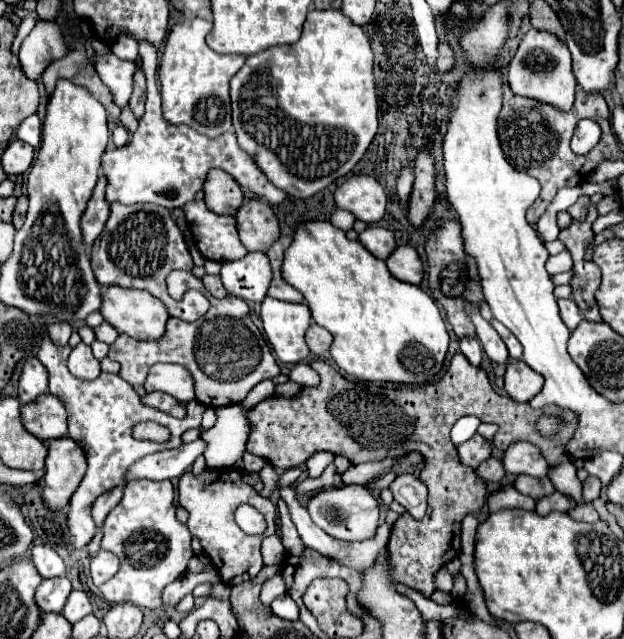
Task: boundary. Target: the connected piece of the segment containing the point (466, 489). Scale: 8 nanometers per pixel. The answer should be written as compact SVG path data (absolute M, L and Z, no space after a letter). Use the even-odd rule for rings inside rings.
M460 352L452 356L450 368L438 382L422 388L384 388L354 382L322 360L314 360L310 366L322 378L318 386L302 388L294 400L272 396L250 408L246 450L284 470L304 464L306 456L312 456L314 450L348 456L352 464L420 452L424 456L424 468L419 478L428 486L428 505L432 506L432 516L414 520L412 516L402 514L392 528L388 554L394 578L412 590L420 590L422 596L432 596L436 590L436 572L460 554L460 530L464 516L476 514L486 502L486 482L478 478L474 468L460 464L457 448L450 440L450 430L458 418L474 414L483 423L497 424L499 432L492 443L499 450L504 451L512 443L524 440L536 444L550 466L570 460L564 452L564 444L568 444L572 432L576 430L574 412L568 412L568 408L564 412L556 406L534 410L526 402L520 404L508 396L500 396L492 388L486 370L482 366L472 366ZM542 414L558 414L560 418L566 418L566 426L562 426L554 438L542 438L534 430L534 424Z

